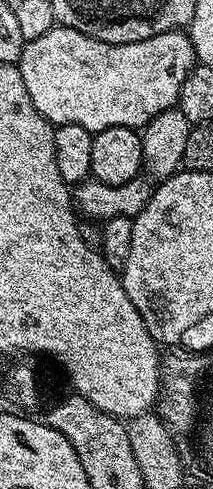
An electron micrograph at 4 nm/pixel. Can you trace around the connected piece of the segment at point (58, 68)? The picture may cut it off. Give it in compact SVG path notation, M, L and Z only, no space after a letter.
M56 25L52 27L49 33L45 33L36 39L28 39L24 42L23 52L21 53L17 66L21 73L21 81L25 81L25 89L29 89L29 101L33 101L33 105L43 114L48 124L72 123L73 125L81 125L94 133L103 131L106 127L134 127L136 129L142 129L147 126L147 122L150 119L157 117L157 113L165 113L170 107L176 106L179 101L181 89L185 85L185 77L189 77L189 73L197 66L197 60L195 58L193 41L186 30L157 33L157 37L149 37L145 41L106 43L100 39L89 37L77 29L69 29L68 27Z

